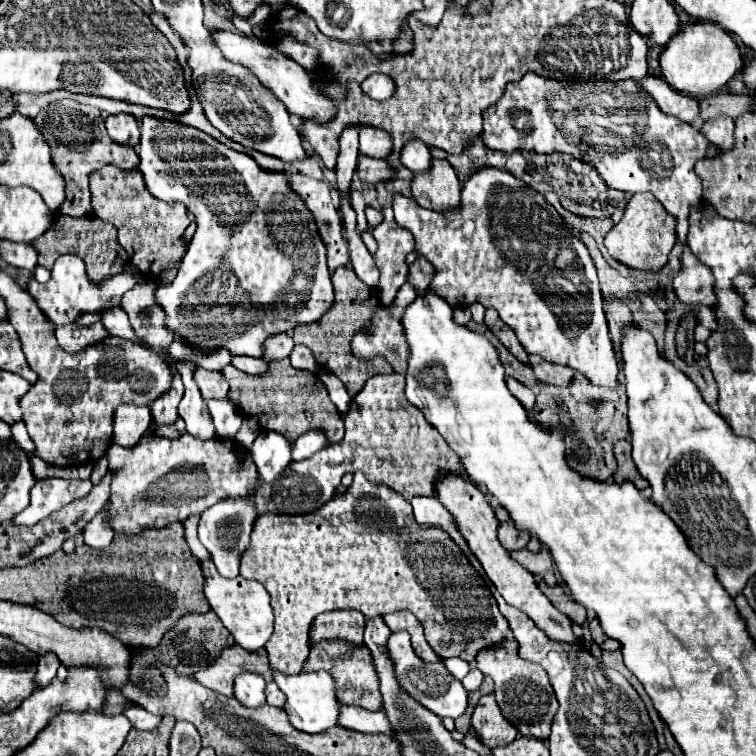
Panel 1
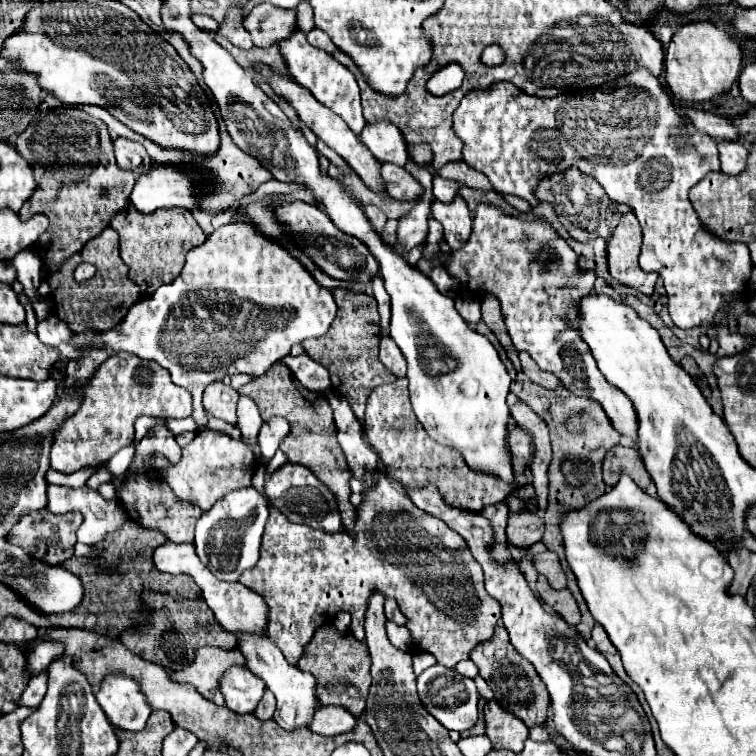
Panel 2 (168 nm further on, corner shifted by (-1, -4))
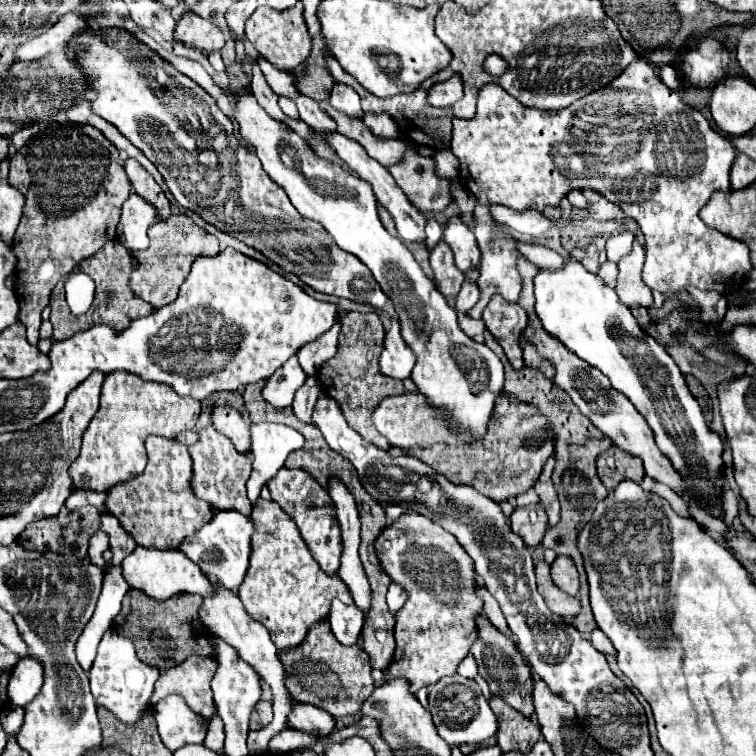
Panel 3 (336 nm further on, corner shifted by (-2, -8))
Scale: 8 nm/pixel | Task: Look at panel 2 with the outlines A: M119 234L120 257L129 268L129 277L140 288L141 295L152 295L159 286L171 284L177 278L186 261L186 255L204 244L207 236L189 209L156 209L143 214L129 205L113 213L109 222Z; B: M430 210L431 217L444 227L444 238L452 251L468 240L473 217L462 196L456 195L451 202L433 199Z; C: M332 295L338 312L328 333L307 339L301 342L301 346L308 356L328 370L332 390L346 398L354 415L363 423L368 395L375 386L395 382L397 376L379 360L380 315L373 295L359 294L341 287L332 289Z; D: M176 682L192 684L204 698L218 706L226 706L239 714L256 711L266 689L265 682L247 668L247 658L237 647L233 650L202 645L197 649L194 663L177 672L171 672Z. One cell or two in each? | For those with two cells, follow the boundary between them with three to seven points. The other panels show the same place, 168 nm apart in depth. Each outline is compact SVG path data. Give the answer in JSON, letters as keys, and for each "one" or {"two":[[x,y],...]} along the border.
{"A":"one","B":"one","C":"one","D":{"two":[[246,667],[234,665],[219,680],[219,690],[225,704]]}}

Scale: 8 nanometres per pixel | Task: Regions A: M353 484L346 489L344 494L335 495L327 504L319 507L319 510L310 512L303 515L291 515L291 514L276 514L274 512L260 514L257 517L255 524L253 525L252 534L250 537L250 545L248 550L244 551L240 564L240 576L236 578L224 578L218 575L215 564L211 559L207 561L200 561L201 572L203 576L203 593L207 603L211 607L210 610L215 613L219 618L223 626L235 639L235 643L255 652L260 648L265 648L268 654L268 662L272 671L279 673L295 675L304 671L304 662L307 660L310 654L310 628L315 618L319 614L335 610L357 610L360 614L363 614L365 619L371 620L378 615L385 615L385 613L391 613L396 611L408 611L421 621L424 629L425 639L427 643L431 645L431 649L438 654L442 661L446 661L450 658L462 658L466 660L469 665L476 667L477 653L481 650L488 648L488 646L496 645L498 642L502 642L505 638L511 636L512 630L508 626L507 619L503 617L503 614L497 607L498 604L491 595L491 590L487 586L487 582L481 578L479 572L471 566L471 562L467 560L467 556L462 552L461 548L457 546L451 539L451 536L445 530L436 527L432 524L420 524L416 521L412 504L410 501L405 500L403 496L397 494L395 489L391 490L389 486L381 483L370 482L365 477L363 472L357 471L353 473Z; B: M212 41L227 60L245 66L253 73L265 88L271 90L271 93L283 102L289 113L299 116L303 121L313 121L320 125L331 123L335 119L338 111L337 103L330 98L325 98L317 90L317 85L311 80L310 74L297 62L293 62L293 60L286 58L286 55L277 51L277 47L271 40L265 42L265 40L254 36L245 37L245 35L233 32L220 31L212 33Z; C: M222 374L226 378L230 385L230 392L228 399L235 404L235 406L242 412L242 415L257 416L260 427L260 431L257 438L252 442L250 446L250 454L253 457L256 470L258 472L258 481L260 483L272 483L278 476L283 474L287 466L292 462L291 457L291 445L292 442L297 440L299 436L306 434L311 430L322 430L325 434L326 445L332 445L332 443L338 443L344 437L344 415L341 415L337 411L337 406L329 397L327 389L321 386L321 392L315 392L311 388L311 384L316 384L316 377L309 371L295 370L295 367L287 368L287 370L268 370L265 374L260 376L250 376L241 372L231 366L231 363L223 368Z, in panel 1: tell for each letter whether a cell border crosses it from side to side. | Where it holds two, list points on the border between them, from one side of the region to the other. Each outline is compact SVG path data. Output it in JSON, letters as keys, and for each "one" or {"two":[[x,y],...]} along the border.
{"A":{"two":[[240,576],[258,581],[269,594],[269,603],[273,611],[273,629],[264,647]]},"B":"one","C":{"two":[[262,431],[264,429],[276,431],[291,443]]}}

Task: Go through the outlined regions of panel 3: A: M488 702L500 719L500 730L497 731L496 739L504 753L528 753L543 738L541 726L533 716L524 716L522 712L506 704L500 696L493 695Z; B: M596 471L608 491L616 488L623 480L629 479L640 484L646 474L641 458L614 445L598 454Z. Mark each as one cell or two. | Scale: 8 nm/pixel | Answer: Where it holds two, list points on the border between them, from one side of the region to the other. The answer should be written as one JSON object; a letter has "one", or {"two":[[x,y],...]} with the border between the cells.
{"A":"one","B":"one"}

